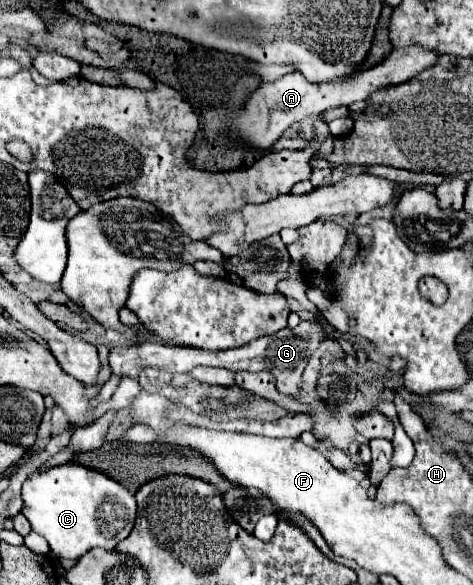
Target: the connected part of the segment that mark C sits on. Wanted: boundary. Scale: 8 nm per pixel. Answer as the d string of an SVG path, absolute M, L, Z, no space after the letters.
M59 465L45 473L33 473L23 483L23 515L29 519L31 529L39 535L43 535L51 547L51 553L57 561L73 559L77 561L81 555L85 555L91 547L101 547L105 551L113 551L119 541L123 541L135 523L135 497L117 481L109 479L107 475L99 471L85 469L81 465Z

